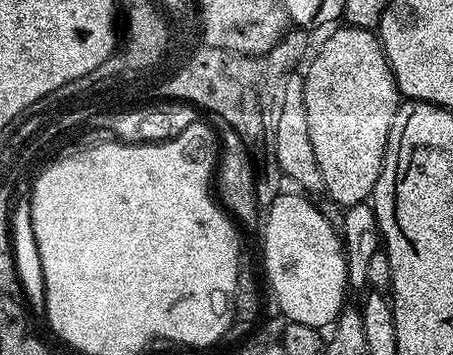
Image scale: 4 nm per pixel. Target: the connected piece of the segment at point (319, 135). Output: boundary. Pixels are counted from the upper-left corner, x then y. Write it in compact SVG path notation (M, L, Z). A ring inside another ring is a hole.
M333 27L329 31L333 32L325 38L324 45L316 52L316 57L307 61L308 73L304 72L302 77L310 141L321 170L323 191L328 198L346 209L365 203L376 189L384 165L390 126L394 126L394 118L401 106L402 97L392 68L388 65L384 48L380 45L379 35L370 28L340 27Z

